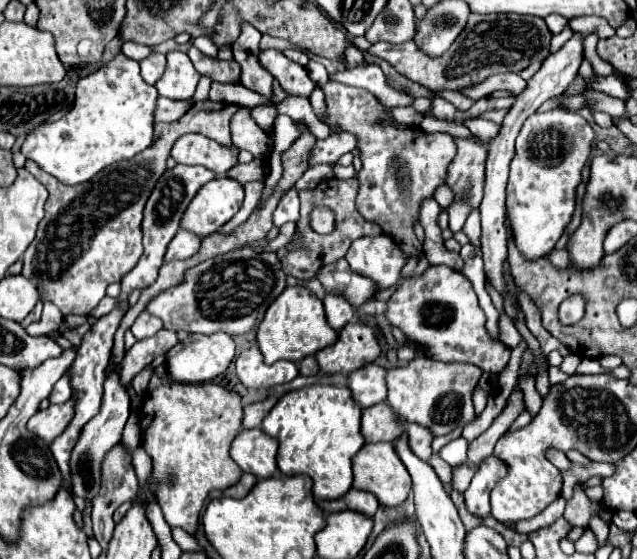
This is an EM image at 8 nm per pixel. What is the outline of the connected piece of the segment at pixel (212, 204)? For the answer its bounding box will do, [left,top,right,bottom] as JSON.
[180,177,244,237]

